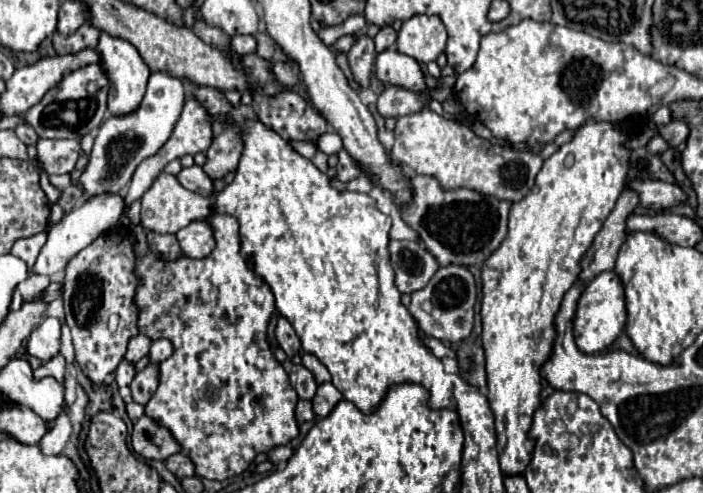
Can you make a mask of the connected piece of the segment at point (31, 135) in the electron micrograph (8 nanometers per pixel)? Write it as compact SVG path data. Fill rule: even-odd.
M21 123L21 125L17 125L15 127L15 135L25 143L25 145L35 145L37 143L37 135L35 135L35 131L27 125L27 123Z

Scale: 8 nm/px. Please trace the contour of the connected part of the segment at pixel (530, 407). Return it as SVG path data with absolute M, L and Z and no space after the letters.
M587 121L579 127L571 143L561 145L561 149L551 155L535 179L535 187L519 203L511 205L509 213L509 233L501 247L483 263L483 299L481 299L481 319L483 319L483 349L485 359L489 359L487 371L487 399L495 415L497 429L497 453L501 471L505 475L523 473L531 461L533 441L527 437L531 427L531 415L539 407L541 377L539 367L551 355L555 339L555 313L563 295L579 277L579 263L583 253L591 247L595 235L603 227L607 215L613 211L617 197L625 189L629 171L629 149L623 147L627 133L635 133L635 121L625 121L623 129L615 129L613 123Z

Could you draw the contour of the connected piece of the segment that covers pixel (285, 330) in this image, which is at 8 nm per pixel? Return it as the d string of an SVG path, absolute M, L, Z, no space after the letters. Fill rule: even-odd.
M279 317L275 335L277 335L277 343L279 343L279 347L287 353L287 357L293 357L293 355L299 353L299 349L301 349L299 337L295 335L295 329L291 327L291 323L289 323L285 317Z

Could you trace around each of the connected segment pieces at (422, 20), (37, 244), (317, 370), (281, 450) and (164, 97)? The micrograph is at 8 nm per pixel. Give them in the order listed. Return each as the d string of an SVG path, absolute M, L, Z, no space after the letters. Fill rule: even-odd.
M413 15L399 31L397 49L419 63L435 61L447 43L447 29L435 15Z
M39 233L39 235L31 235L27 239L19 239L13 245L11 255L21 257L27 265L33 265L37 255L39 255L39 251L41 251L41 247L45 245L45 241L47 241L47 233Z
M303 355L301 363L303 363L303 367L307 367L307 369L313 373L313 377L315 377L315 381L317 381L319 385L325 383L325 381L331 381L331 375L329 375L327 367L321 365L321 363L317 361L317 357L313 357L313 355Z
M281 445L281 447L271 449L267 459L269 459L273 465L277 465L277 463L281 463L281 461L287 461L291 455L293 455L293 449L291 449L289 445Z
M165 71L151 73L141 105L127 115L109 117L101 125L99 135L95 137L95 145L91 149L91 157L79 177L79 187L83 189L83 195L91 199L103 193L117 193L117 195L123 193L139 163L155 155L167 143L181 115L183 103L185 103L185 89L177 77Z

